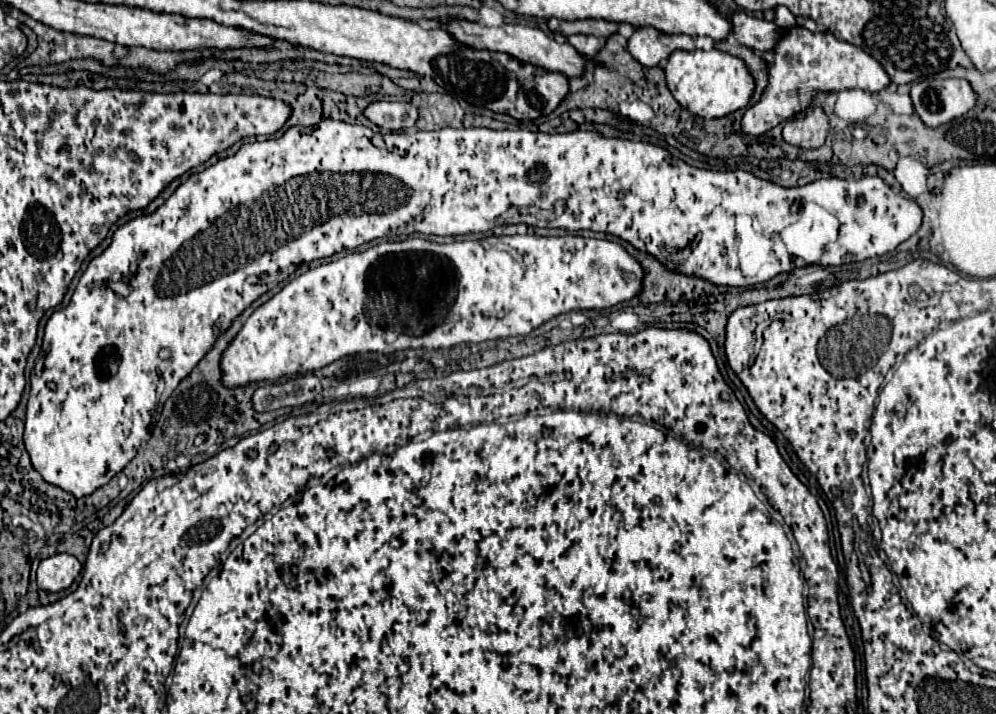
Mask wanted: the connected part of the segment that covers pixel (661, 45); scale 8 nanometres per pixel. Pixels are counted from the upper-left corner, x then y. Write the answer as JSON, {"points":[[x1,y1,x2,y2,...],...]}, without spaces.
{"points":[[637,27,629,39,629,53,645,67,661,65,673,51,695,51,689,35,667,35,653,27]]}

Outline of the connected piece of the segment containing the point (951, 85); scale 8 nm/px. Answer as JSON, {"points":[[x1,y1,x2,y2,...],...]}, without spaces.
{"points":[[925,79,911,85,915,113,927,127,945,125,975,105,975,91,965,79]]}

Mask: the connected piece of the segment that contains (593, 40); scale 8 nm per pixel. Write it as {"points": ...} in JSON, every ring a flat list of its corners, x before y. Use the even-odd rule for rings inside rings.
{"points":[[571,35,571,37,567,37,567,43,571,43,581,55,585,55,589,59,593,59,601,49,601,41,593,35]]}

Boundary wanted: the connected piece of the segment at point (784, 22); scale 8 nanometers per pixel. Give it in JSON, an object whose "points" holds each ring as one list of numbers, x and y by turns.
{"points":[[777,5,777,7,773,9,773,13,775,13,773,23,775,23,777,27,789,29,789,25,795,25,795,15,793,15,789,9,785,9,783,5]]}

